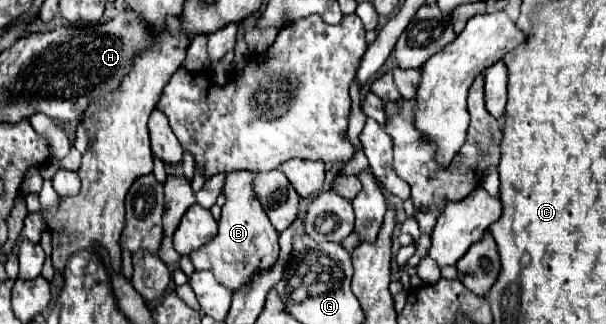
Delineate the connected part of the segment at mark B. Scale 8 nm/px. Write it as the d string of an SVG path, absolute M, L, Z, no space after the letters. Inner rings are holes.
M232 171L226 173L224 183L224 197L226 203L222 207L222 217L218 221L218 235L212 243L204 245L198 251L192 251L190 261L194 263L196 271L212 271L216 281L226 285L230 291L242 287L256 271L272 267L278 259L278 233L272 227L256 191L254 181L258 173L254 171Z

